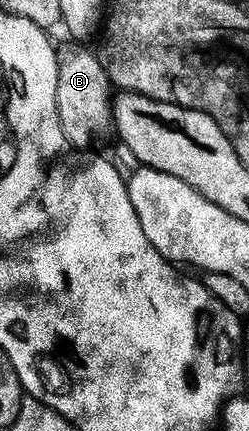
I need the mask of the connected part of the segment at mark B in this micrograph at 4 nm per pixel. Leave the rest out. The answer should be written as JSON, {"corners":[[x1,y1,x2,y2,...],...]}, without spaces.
{"corners":[[66,41,58,44,55,56,57,57,57,117,61,121,61,133,65,133,68,143,75,149,91,149,94,143,99,143,113,131,111,122,111,101,113,88,107,80,105,69,101,69,101,61,94,50,91,51,79,41]]}

